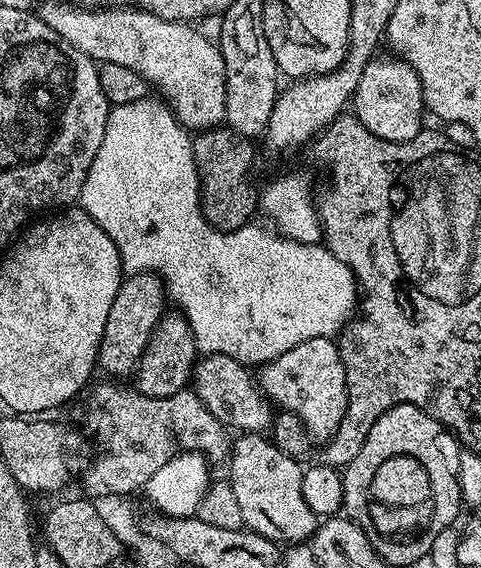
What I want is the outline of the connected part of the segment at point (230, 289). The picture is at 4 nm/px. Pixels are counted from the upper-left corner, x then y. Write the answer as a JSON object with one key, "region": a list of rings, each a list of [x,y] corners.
{"region":[[[146,99],[135,103],[123,103],[110,108],[107,119],[107,131],[103,131],[103,143],[99,143],[99,151],[87,171],[87,179],[81,188],[79,198],[80,208],[85,210],[115,243],[121,256],[121,268],[126,274],[156,273],[165,282],[165,291],[170,302],[173,301],[182,317],[186,317],[197,341],[197,348],[202,354],[222,353],[233,357],[242,363],[257,361],[264,363],[274,361],[291,347],[304,341],[314,341],[317,337],[332,338],[340,334],[341,330],[349,324],[359,305],[359,286],[349,266],[343,264],[335,255],[331,255],[324,244],[308,245],[292,241],[290,237],[283,237],[276,229],[261,225],[241,225],[238,229],[215,229],[203,215],[201,210],[201,180],[197,177],[197,165],[193,162],[193,142],[190,130],[185,129],[173,116],[172,109],[160,100]]]}

